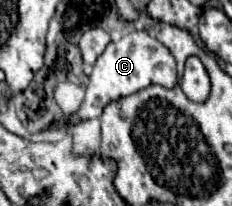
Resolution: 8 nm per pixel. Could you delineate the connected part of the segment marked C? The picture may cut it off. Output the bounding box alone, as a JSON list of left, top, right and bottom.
[62,31,176,127]

